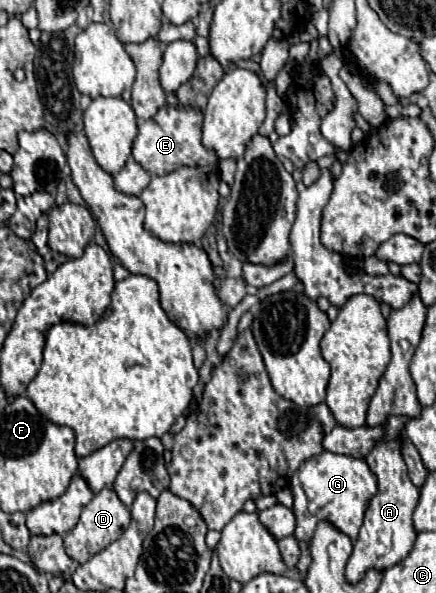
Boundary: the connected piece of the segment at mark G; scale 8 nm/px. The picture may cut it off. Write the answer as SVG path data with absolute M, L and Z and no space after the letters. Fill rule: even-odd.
M321 452L317 456L307 458L299 466L299 470L291 476L289 486L295 496L295 502L293 502L293 512L297 518L295 538L299 540L301 552L303 552L299 558L297 570L301 574L305 574L305 570L309 568L309 562L311 562L307 544L313 536L317 520L329 520L335 528L339 528L351 540L357 540L367 502L377 492L377 476L371 472L369 464L363 458L349 458L343 454Z

